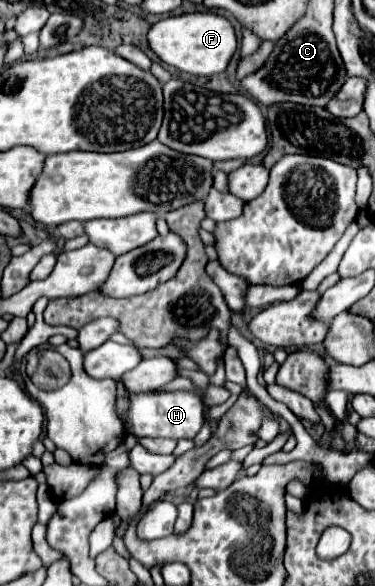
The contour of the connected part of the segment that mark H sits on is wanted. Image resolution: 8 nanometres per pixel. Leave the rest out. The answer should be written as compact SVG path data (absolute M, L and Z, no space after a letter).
M193 391L169 393L141 393L131 395L131 409L127 413L135 437L165 437L165 439L195 439L203 427L203 405Z

